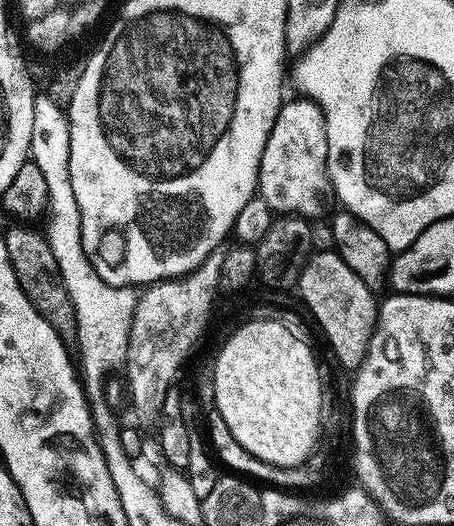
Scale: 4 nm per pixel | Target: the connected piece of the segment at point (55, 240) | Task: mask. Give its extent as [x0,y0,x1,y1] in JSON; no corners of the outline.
[31,96,138,464]

